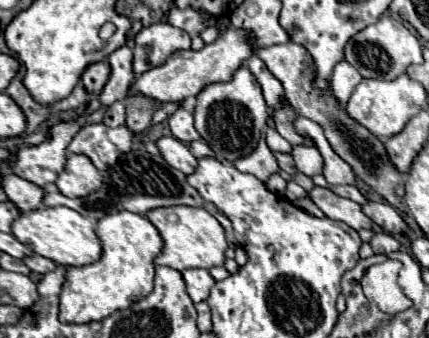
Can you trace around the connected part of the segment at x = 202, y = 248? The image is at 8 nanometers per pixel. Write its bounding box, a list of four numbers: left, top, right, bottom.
[146,206,226,270]

